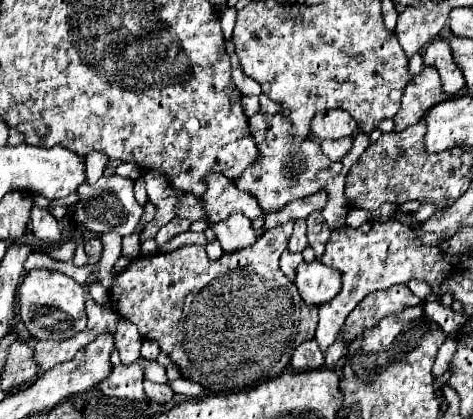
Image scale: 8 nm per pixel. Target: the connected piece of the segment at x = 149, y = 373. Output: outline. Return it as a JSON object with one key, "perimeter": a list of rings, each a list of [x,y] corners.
{"perimeter":[[[139,357],[139,367],[143,369],[143,375],[147,381],[155,381],[155,383],[165,383],[167,381],[167,375],[165,375],[165,369],[157,363],[147,363],[143,357]]]}

